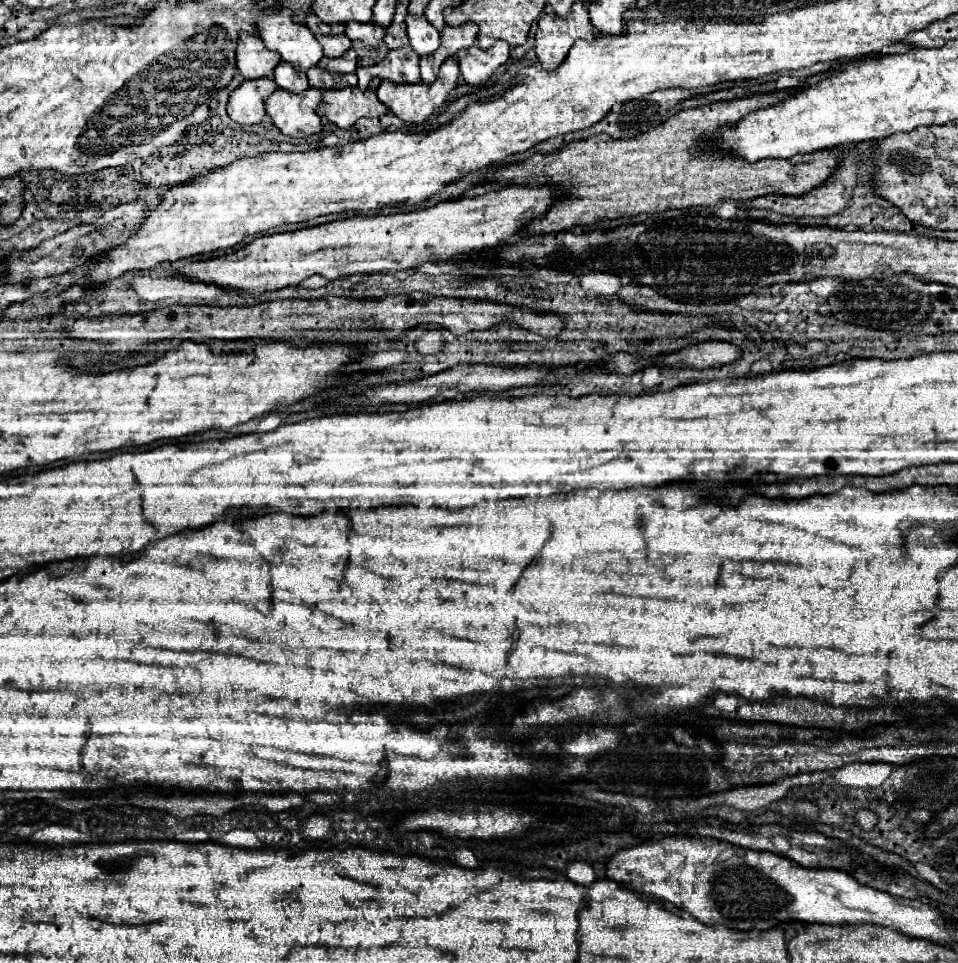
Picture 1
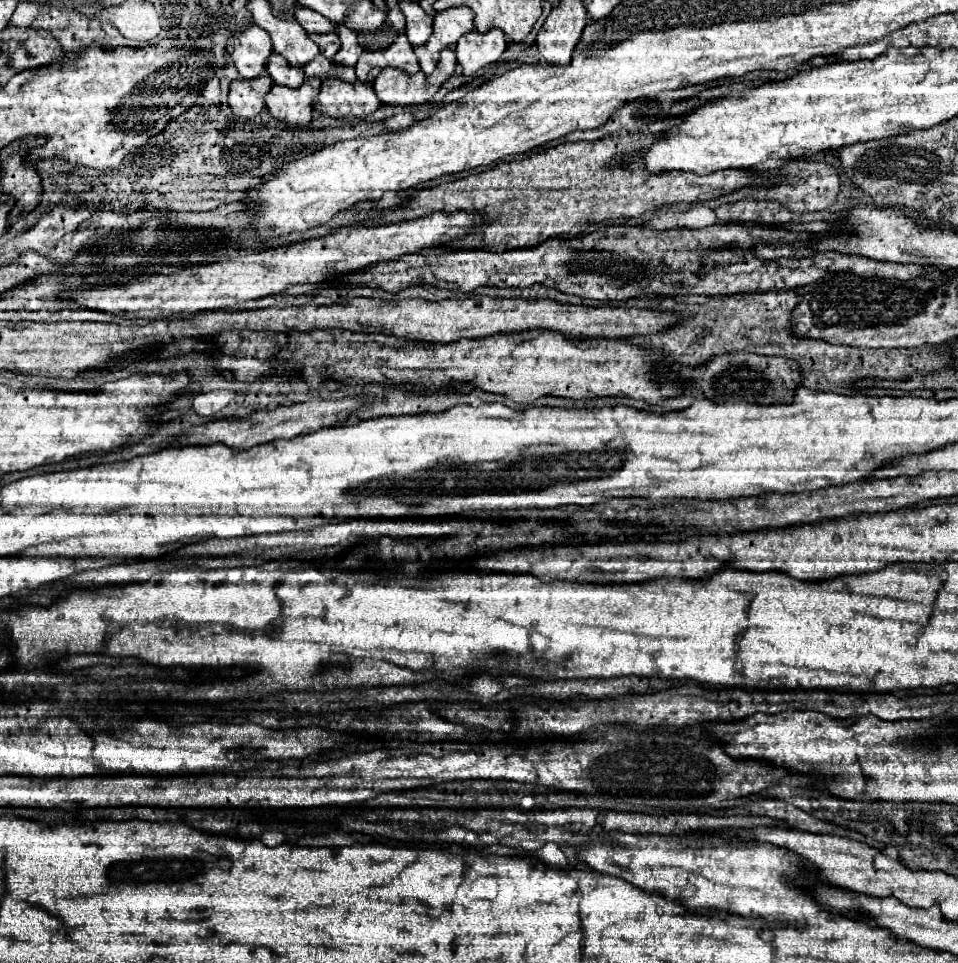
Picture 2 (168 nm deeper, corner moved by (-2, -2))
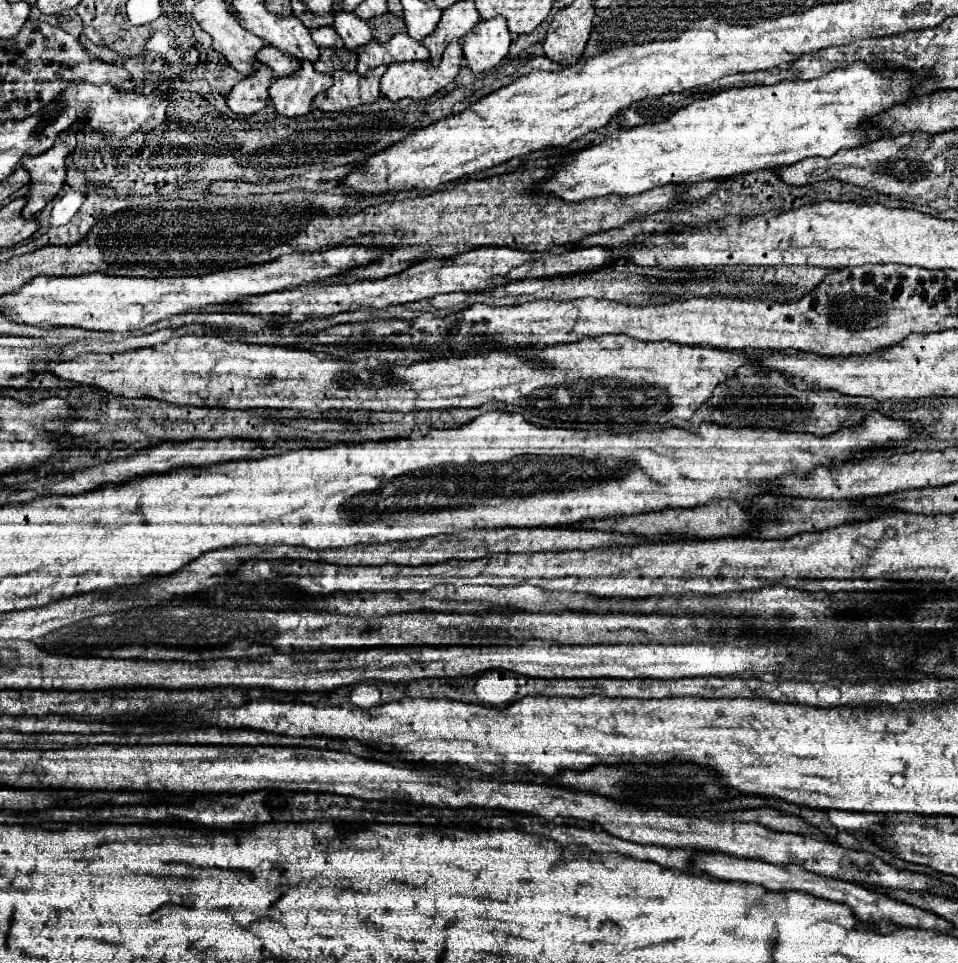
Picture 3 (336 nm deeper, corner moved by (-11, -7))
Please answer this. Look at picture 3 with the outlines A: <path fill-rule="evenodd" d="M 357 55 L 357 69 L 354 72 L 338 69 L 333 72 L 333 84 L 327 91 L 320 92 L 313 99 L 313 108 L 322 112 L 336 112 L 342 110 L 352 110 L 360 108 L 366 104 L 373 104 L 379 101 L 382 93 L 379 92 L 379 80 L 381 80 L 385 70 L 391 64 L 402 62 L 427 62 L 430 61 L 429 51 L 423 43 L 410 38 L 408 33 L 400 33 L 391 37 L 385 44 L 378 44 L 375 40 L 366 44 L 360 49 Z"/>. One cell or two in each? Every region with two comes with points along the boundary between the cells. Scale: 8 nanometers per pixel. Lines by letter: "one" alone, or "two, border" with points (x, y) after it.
A: two, border (387, 66), (378, 65), (373, 67), (366, 75), (359, 75), (356, 70)

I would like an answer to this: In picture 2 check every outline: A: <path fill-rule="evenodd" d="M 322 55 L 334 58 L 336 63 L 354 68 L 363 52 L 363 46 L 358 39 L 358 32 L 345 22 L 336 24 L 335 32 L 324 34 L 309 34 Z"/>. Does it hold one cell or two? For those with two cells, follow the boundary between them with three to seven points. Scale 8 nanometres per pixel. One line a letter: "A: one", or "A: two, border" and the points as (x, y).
A: two, border (335, 32), (338, 37), (339, 47), (333, 57)

